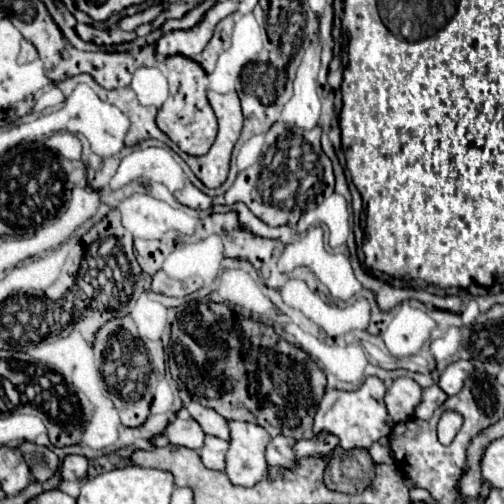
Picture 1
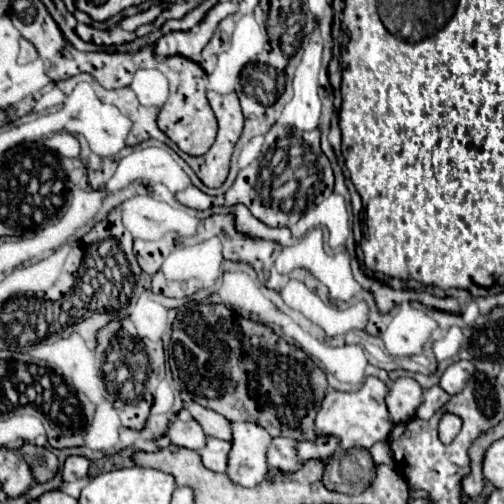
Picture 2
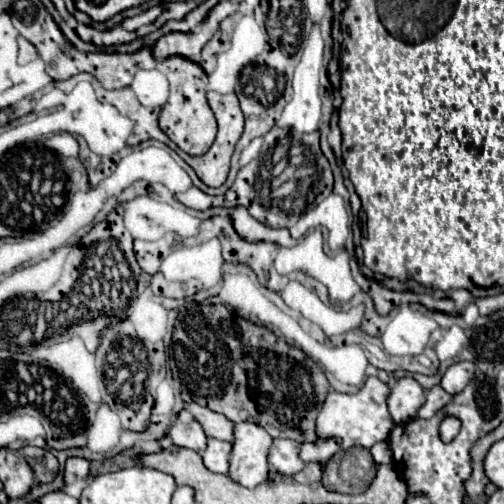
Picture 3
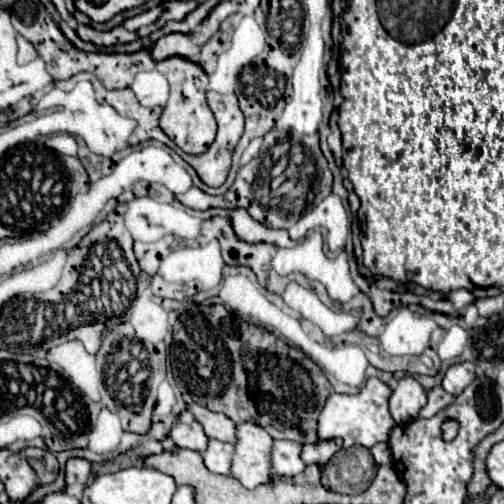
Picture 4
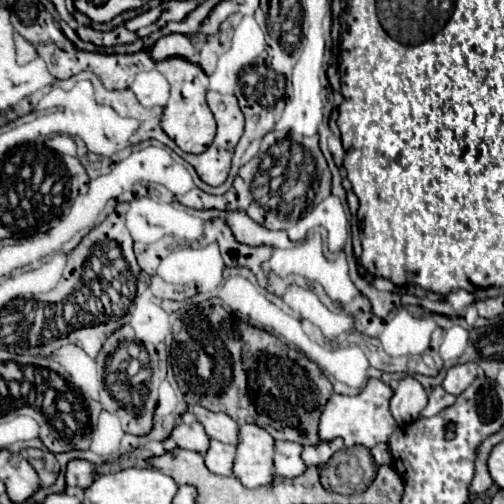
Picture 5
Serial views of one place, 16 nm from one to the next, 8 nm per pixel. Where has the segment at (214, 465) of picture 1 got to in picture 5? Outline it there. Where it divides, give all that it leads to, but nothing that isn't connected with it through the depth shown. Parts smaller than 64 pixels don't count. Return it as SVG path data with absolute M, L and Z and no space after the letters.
M212 440L210 450L204 454L204 460L206 460L208 468L210 468L214 474L232 476L234 456L236 456L236 448L234 448L234 446L230 446L230 444L220 444L218 440Z

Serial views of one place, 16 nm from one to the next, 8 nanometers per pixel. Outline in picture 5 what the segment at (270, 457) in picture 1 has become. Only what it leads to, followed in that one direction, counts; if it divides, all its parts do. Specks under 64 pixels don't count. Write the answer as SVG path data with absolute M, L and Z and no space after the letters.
M276 442L276 474L284 478L296 478L306 472L302 460L302 446L292 442Z

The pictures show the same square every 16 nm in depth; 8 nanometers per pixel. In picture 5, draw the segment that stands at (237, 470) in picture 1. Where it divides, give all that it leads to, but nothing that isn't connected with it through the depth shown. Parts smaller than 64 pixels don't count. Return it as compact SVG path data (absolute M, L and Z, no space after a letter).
M256 424L240 426L234 476L246 488L266 486L274 480L274 438Z

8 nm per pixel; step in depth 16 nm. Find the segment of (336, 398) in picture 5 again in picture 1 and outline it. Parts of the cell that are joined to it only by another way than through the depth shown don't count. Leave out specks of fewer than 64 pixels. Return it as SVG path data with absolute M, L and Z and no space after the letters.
M368 376L366 382L358 388L358 392L342 392L342 390L326 390L324 400L320 402L316 420L314 420L314 432L322 434L334 434L340 438L340 446L344 450L350 448L370 448L380 438L386 438L390 434L388 424L388 410L384 404L386 386L380 378Z

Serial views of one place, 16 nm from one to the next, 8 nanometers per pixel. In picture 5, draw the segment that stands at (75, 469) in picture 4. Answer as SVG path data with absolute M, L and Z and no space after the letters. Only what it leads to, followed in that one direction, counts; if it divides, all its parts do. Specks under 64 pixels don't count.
M72 460L68 462L66 468L66 484L68 486L80 486L82 490L86 490L92 480L92 464L86 460Z

